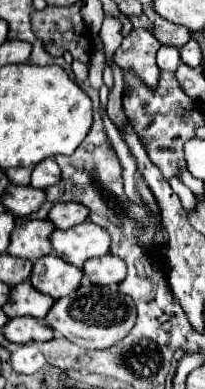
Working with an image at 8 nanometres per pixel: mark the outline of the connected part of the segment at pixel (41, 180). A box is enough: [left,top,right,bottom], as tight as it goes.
[31,159,61,189]

